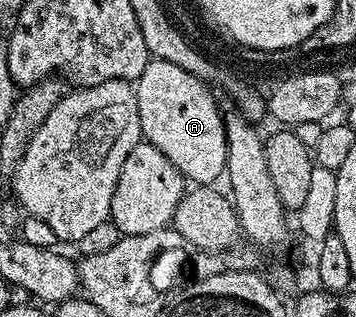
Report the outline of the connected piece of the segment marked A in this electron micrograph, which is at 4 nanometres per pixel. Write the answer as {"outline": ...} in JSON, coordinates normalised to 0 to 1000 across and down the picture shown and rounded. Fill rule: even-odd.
{"outline":[[[421,186],[402,233],[379,256],[385,331],[396,426],[416,451],[433,454],[472,505],[489,517],[522,571],[553,587],[587,587],[598,568],[624,565],[638,511],[638,423],[632,420],[632,366],[598,306],[598,290],[573,249],[489,199]]]}

